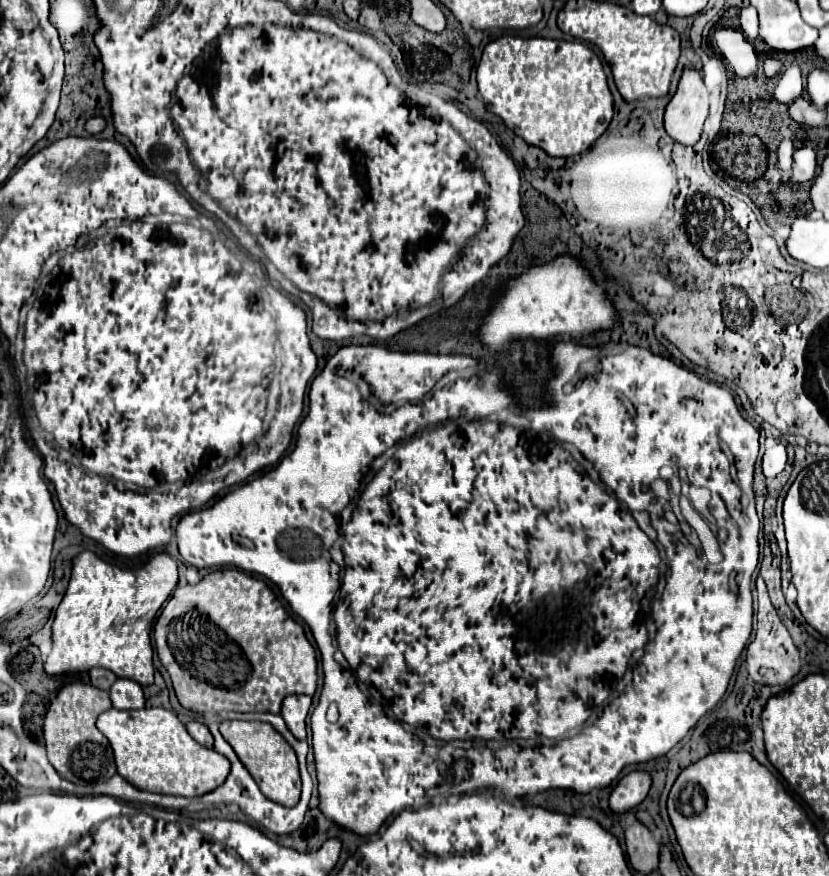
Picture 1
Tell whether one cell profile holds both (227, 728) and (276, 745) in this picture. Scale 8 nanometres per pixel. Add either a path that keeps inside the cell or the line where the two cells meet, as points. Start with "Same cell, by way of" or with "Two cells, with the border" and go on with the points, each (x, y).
Same cell, by way of (250, 740)

